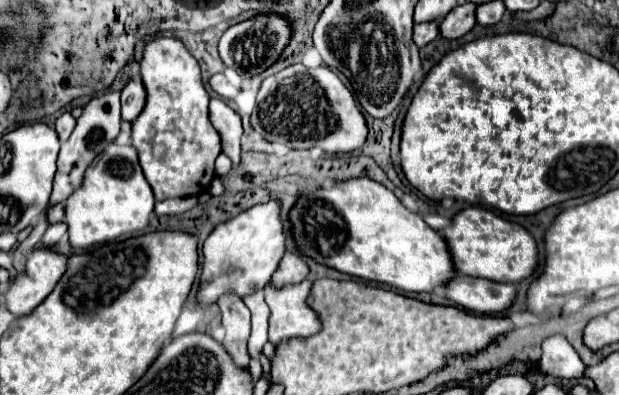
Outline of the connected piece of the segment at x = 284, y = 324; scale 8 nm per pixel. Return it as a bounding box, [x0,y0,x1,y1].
[264,279,320,345]

